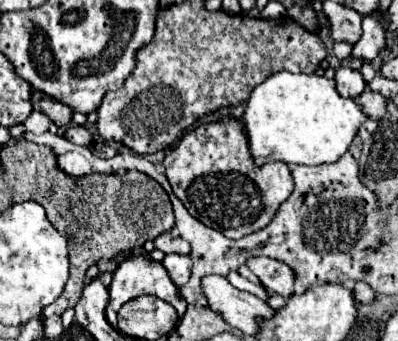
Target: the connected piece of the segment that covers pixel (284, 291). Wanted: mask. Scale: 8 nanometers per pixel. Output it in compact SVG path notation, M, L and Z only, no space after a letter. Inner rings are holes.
M250 257L246 267L272 291L280 293L282 297L290 297L294 293L294 273L292 269L270 257Z

